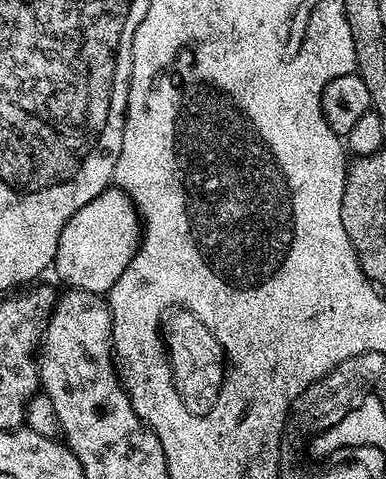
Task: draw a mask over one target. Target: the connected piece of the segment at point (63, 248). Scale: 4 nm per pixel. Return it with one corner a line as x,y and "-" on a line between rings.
108,186
93,198
93,202
85,202
85,206
65,222
65,230
61,230
61,238
57,242
53,272
67,283
68,289
106,294
137,254
142,235
138,208
126,192

